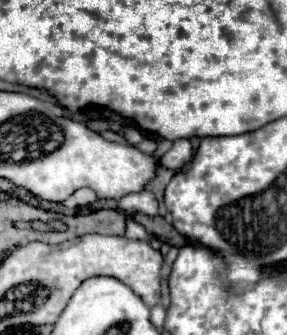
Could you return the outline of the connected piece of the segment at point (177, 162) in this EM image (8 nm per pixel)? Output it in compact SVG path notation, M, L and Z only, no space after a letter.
M175 140L171 150L167 150L159 158L159 166L169 168L169 170L181 170L185 164L189 164L193 158L193 148L189 140Z

